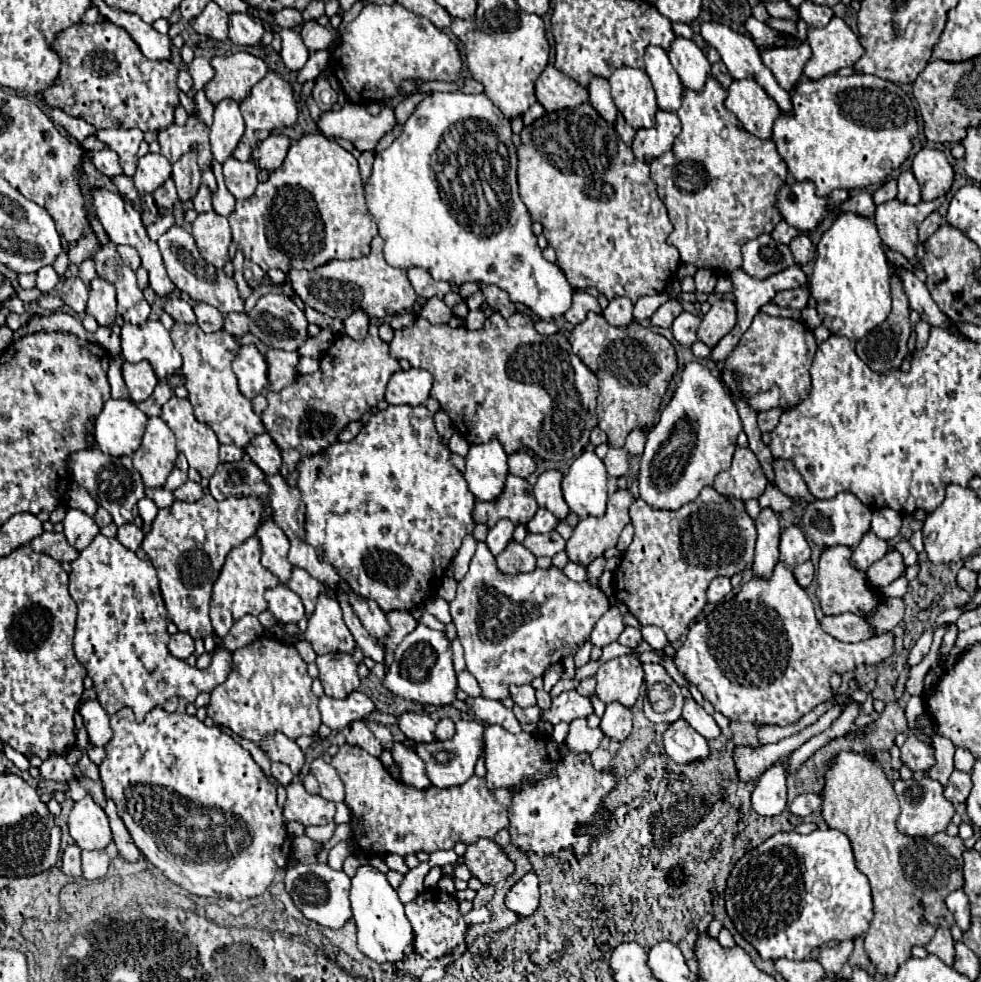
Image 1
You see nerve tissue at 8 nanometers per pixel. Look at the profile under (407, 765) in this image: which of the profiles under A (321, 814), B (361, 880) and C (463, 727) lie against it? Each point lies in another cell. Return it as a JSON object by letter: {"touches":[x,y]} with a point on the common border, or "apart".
{"A":"apart","B":"apart","C":{"touches":[424,766]}}

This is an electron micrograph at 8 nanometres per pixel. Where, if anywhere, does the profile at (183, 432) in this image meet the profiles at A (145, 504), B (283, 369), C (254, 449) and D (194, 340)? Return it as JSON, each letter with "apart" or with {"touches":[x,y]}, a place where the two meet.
{"A":"apart","B":"apart","C":"apart","D":{"touches":[203,422]}}

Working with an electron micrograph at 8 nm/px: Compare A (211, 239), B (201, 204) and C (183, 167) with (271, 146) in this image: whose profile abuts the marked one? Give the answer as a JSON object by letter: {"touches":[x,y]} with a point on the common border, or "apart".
{"A":"apart","B":"apart","C":"apart"}

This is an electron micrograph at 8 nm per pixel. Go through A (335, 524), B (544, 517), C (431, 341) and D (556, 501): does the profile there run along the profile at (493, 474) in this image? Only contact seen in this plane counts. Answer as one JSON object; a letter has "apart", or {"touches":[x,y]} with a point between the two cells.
{"A":{"touches":[467,486]},"B":"apart","C":{"touches":[497,440]},"D":"apart"}

